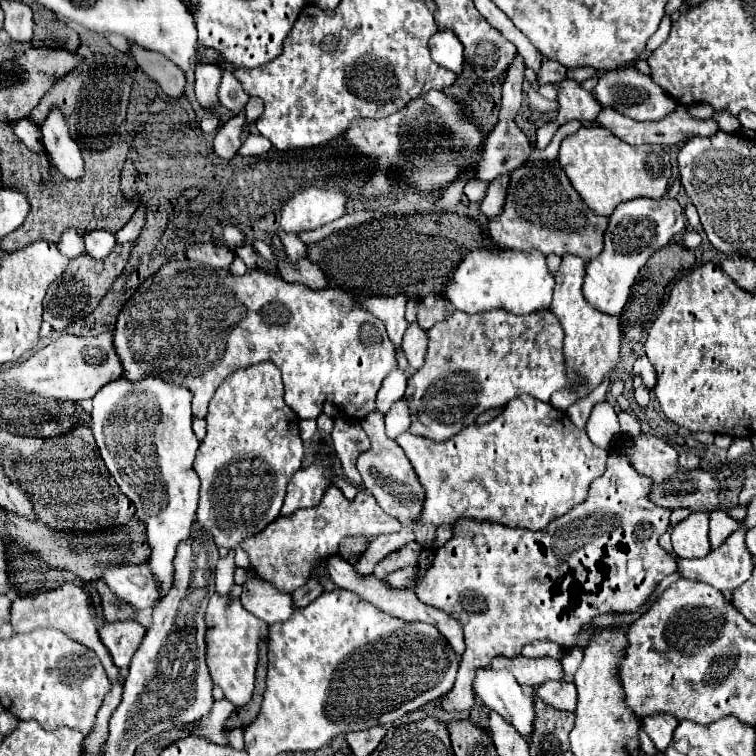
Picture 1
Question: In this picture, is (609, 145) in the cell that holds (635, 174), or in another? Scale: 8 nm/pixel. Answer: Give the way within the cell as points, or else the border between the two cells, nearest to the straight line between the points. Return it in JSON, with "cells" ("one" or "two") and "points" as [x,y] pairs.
{"cells":"one","points":[[630,176]]}

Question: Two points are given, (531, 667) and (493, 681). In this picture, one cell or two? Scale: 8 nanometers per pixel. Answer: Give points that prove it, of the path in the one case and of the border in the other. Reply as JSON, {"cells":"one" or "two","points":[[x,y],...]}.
{"cells":"two","points":[[490,667],[492,670],[495,671],[503,669],[509,670],[514,675],[514,678],[516,678],[520,686],[530,689]]}

